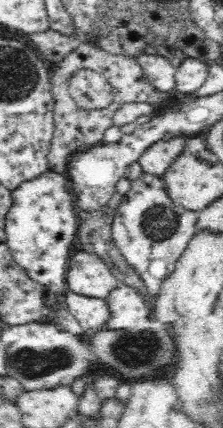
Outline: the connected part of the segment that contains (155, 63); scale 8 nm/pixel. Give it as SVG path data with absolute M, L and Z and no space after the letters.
M142 54L135 56L142 67L145 79L159 91L174 94L176 68L161 55Z

